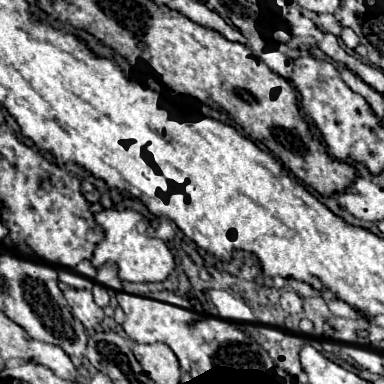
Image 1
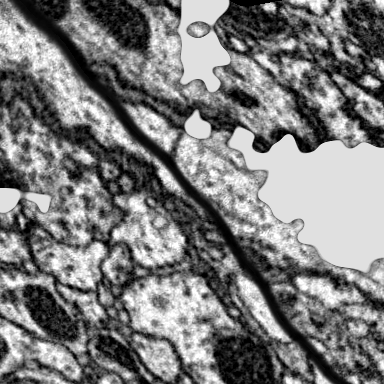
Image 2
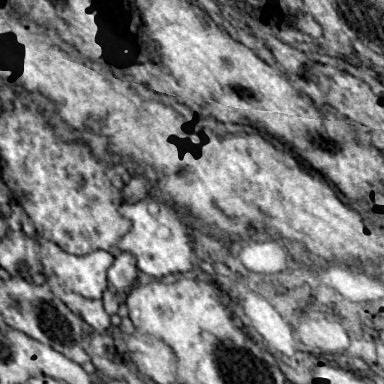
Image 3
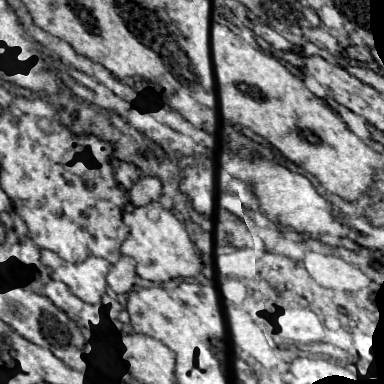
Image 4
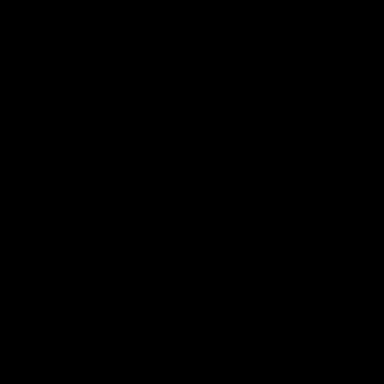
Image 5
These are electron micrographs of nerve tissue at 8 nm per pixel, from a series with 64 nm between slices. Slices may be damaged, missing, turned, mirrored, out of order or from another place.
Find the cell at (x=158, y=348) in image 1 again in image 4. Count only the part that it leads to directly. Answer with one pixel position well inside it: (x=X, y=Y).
(x=150, y=362)

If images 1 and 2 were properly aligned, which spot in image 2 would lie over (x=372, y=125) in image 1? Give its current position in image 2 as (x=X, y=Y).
(x=367, y=125)

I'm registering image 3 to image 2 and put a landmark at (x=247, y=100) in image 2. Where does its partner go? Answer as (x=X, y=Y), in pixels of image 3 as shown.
(x=243, y=90)

